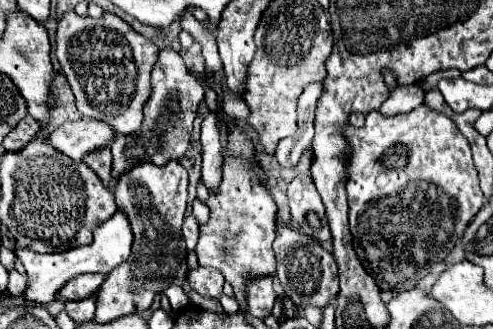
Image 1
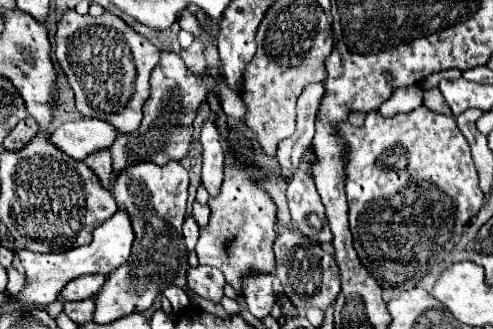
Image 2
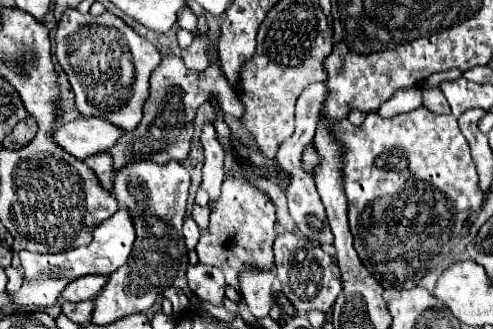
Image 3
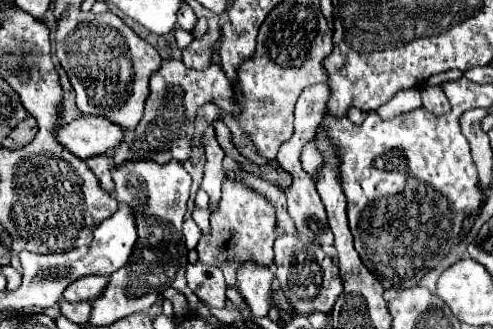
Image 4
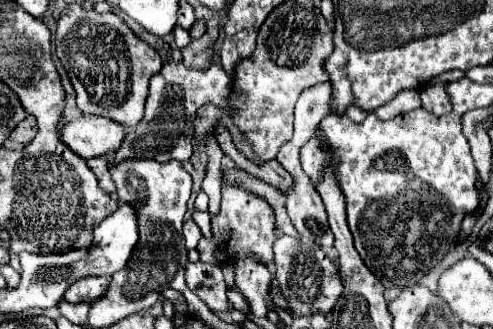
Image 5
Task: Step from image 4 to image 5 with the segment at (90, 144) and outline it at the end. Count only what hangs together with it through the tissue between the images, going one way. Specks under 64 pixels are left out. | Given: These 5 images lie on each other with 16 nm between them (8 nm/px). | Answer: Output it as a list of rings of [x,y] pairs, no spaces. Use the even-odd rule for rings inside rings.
[[[80,116],[64,124],[60,140],[82,158],[112,156],[124,142],[126,128],[104,116]]]

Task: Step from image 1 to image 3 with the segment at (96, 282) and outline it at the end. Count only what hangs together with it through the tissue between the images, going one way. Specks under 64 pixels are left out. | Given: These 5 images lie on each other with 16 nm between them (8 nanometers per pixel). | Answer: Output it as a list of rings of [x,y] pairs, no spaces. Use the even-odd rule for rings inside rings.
[[[82,276],[68,284],[68,288],[62,292],[62,298],[68,302],[94,300],[102,292],[104,282],[108,282],[106,276]]]

